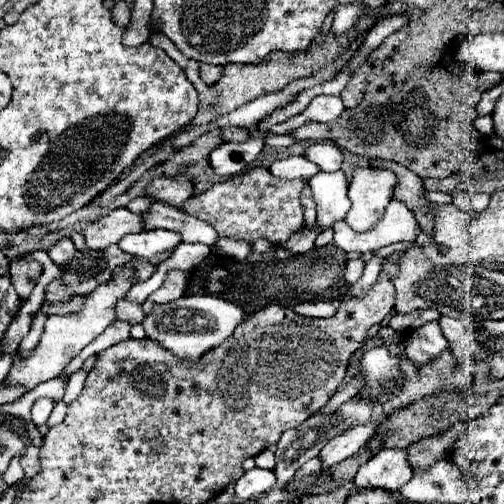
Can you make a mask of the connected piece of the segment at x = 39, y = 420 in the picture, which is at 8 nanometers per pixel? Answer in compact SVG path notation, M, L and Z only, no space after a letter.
M48 398L36 400L31 409L32 422L34 422L36 426L42 426L42 424L48 420L48 416L50 416L50 412L52 412L54 406L55 402Z

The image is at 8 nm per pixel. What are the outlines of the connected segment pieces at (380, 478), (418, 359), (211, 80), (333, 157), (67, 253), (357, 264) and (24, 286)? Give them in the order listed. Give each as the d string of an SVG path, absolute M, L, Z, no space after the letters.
M384 448L358 470L354 484L358 488L388 488L390 492L396 492L412 474L414 470L408 464L404 448Z
M426 322L420 328L412 330L410 336L402 340L402 346L414 364L428 364L434 360L434 356L448 348L448 340L444 338L438 322Z
M200 64L200 78L204 84L212 86L220 80L222 76L222 66L212 66L212 64Z
M316 142L304 150L304 158L314 162L320 172L336 172L342 164L342 152L332 142Z
M60 238L52 248L46 250L46 254L50 256L52 262L64 264L64 260L68 260L72 254L76 254L76 248L74 248L74 244L72 244L70 238Z
M358 258L358 260L348 260L348 264L346 264L346 280L348 280L348 284L354 284L360 276L362 276L362 270L364 270L364 260L362 258Z
M20 256L20 258L10 260L12 286L16 288L16 292L22 300L26 300L32 294L40 272L42 272L42 266L36 260L28 258L28 256Z

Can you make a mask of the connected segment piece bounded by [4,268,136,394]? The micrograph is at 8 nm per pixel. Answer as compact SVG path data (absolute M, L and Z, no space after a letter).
M124 268L122 272L118 272L116 276L112 276L110 282L104 282L94 292L90 292L86 296L86 302L82 304L82 310L80 312L64 314L64 316L58 316L58 314L48 316L38 346L26 358L22 358L20 354L14 356L10 374L6 376L4 384L6 386L22 386L24 388L24 394L26 394L26 392L34 390L40 382L58 378L62 374L62 370L70 364L70 360L74 356L78 356L80 350L86 344L90 344L104 328L108 328L112 322L116 322L116 302L122 300L130 292L130 288L134 284L136 284L134 270L132 268Z

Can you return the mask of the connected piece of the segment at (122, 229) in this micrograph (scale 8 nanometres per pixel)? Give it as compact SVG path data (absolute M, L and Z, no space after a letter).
M118 208L112 210L104 216L100 216L98 220L90 222L84 230L84 242L88 248L106 248L108 244L116 244L122 236L130 234L130 232L140 232L140 216L142 214L134 214L126 208Z

